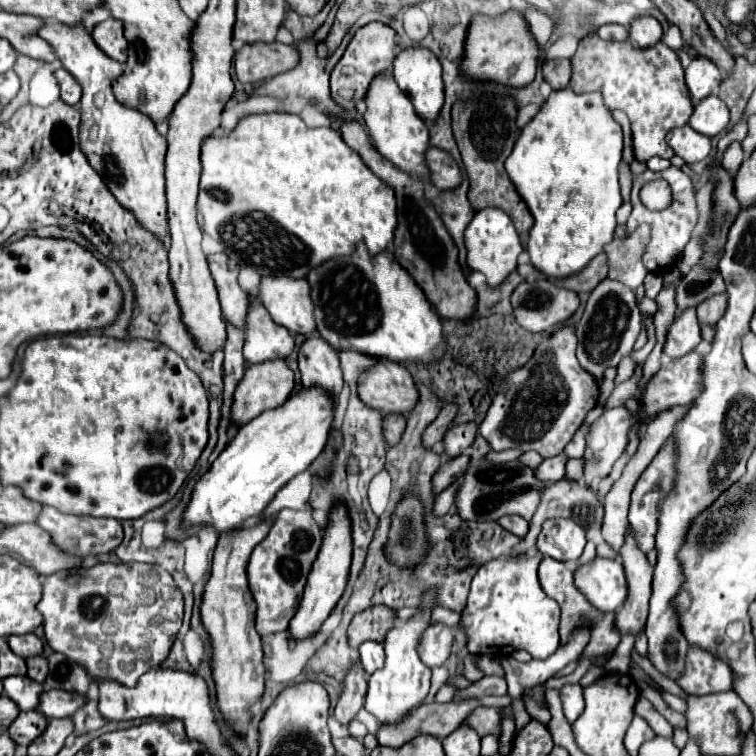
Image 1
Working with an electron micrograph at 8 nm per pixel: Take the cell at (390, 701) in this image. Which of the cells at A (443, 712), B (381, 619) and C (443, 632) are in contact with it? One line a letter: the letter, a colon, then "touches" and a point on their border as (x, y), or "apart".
A: touches (403, 718)
B: touches (387, 634)
C: touches (417, 650)

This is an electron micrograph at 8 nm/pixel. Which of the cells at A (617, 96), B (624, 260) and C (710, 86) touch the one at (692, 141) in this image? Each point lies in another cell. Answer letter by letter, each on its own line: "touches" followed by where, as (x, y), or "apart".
A: touches (666, 138)
B: apart
C: apart

